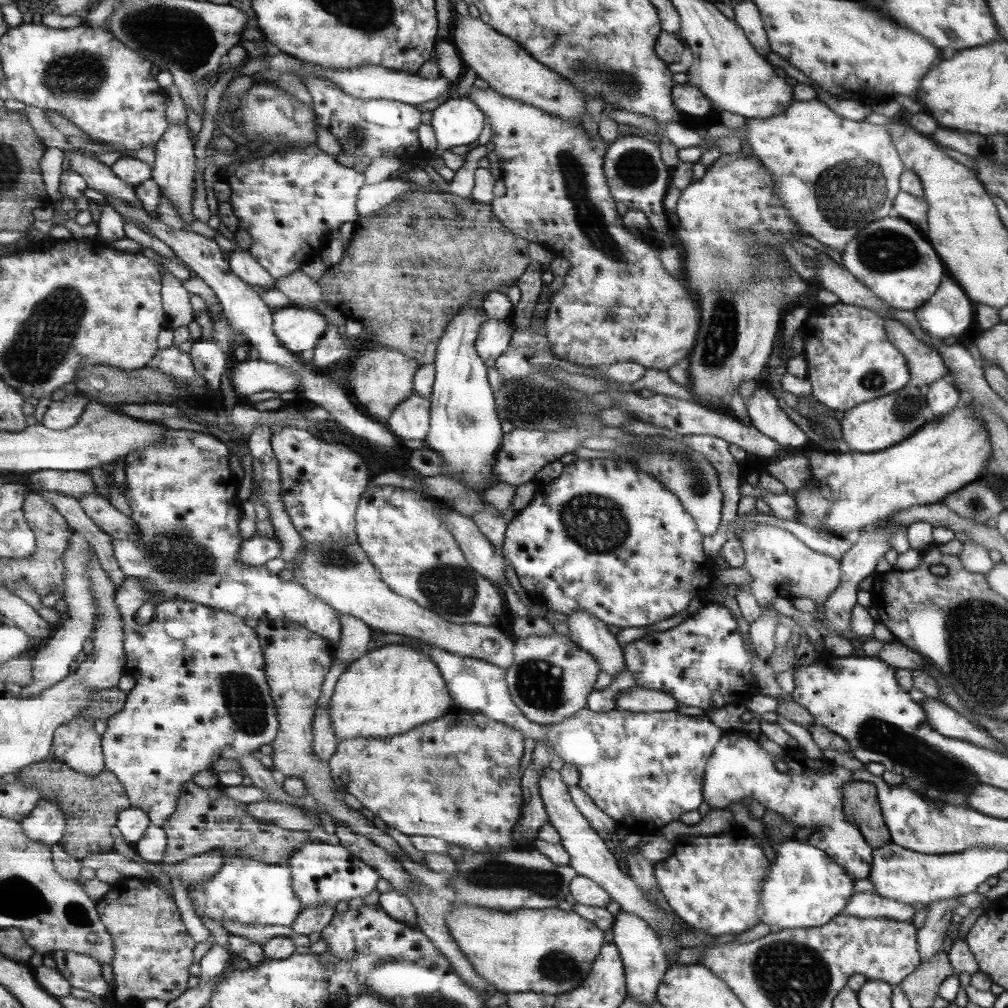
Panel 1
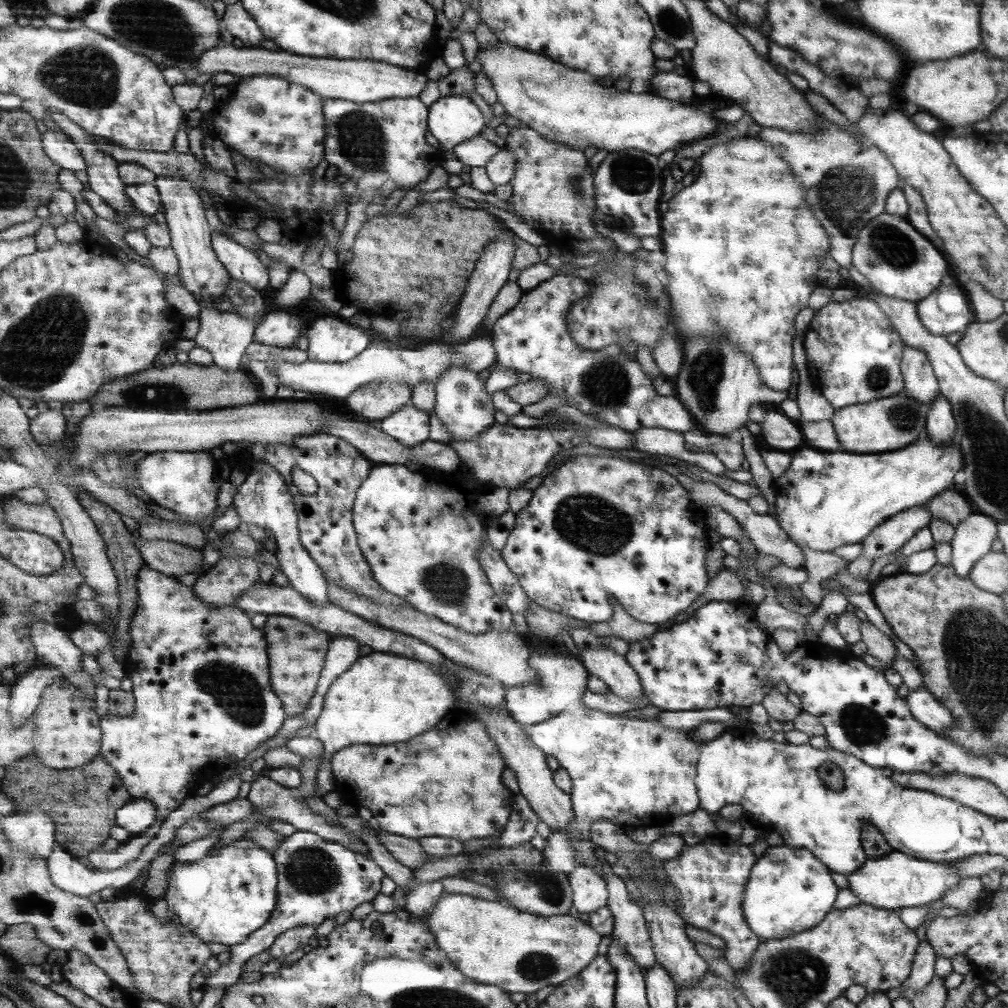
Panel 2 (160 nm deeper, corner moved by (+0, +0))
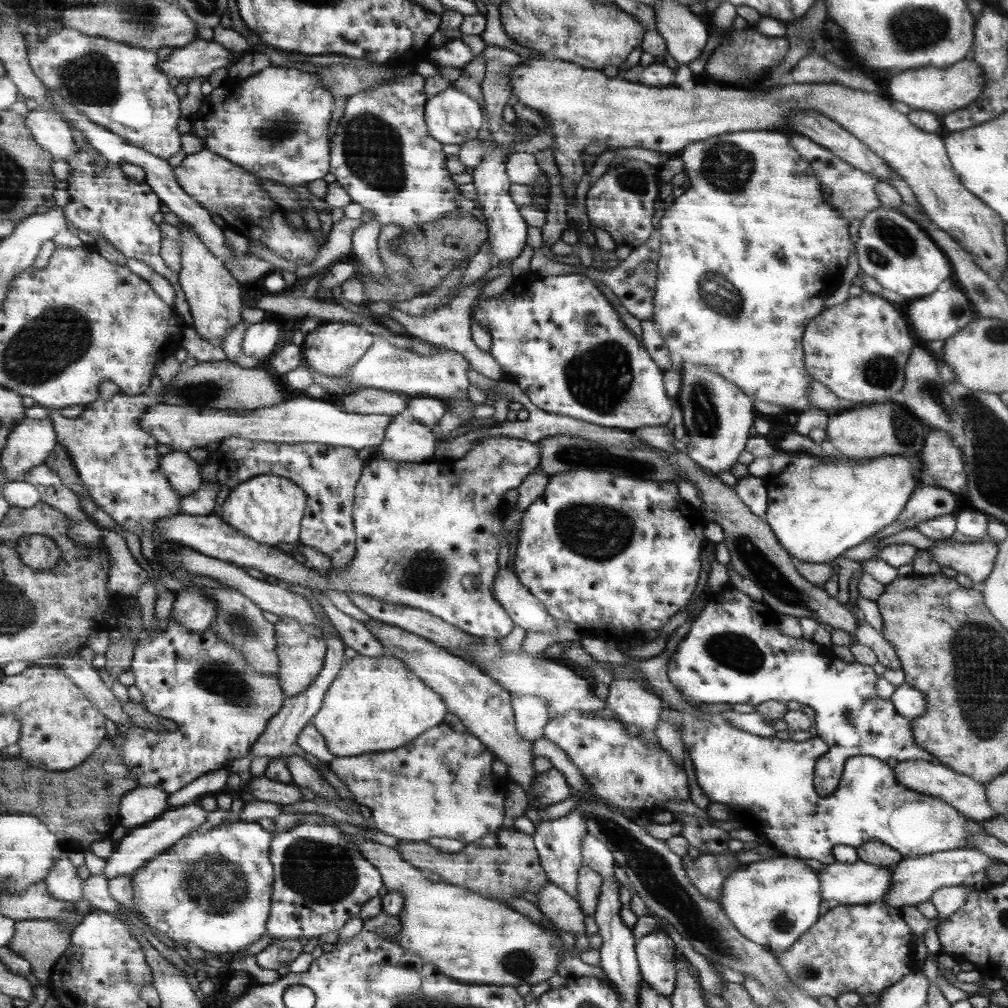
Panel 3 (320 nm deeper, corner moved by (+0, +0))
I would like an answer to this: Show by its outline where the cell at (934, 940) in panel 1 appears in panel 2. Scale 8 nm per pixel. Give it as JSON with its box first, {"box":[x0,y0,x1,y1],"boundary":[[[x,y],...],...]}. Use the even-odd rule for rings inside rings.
{"box":[899,941,936,1001],"boundary":[[[921,941],[918,944],[910,974],[899,986],[902,987],[901,998],[909,1001],[912,999],[910,994],[920,992],[922,988],[927,986],[928,981],[934,977],[934,962],[936,958],[933,948],[927,941]]]}

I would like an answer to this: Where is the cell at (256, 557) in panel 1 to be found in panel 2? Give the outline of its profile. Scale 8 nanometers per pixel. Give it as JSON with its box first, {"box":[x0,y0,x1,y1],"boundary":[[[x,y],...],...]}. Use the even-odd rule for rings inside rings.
{"box":[193,556,262,606],"boundary":[[[254,556],[221,558],[193,585],[196,596],[215,606],[236,606],[237,599],[259,582],[262,562]]]}

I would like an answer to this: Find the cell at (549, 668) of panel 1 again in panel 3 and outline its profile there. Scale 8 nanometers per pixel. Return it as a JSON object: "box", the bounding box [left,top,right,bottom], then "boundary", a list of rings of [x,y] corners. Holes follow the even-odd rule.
{"box":[510,695,549,741],"boundary":[[[511,695],[510,705],[514,711],[514,727],[523,740],[534,741],[543,736],[543,727],[549,721],[545,701],[529,695]]]}

